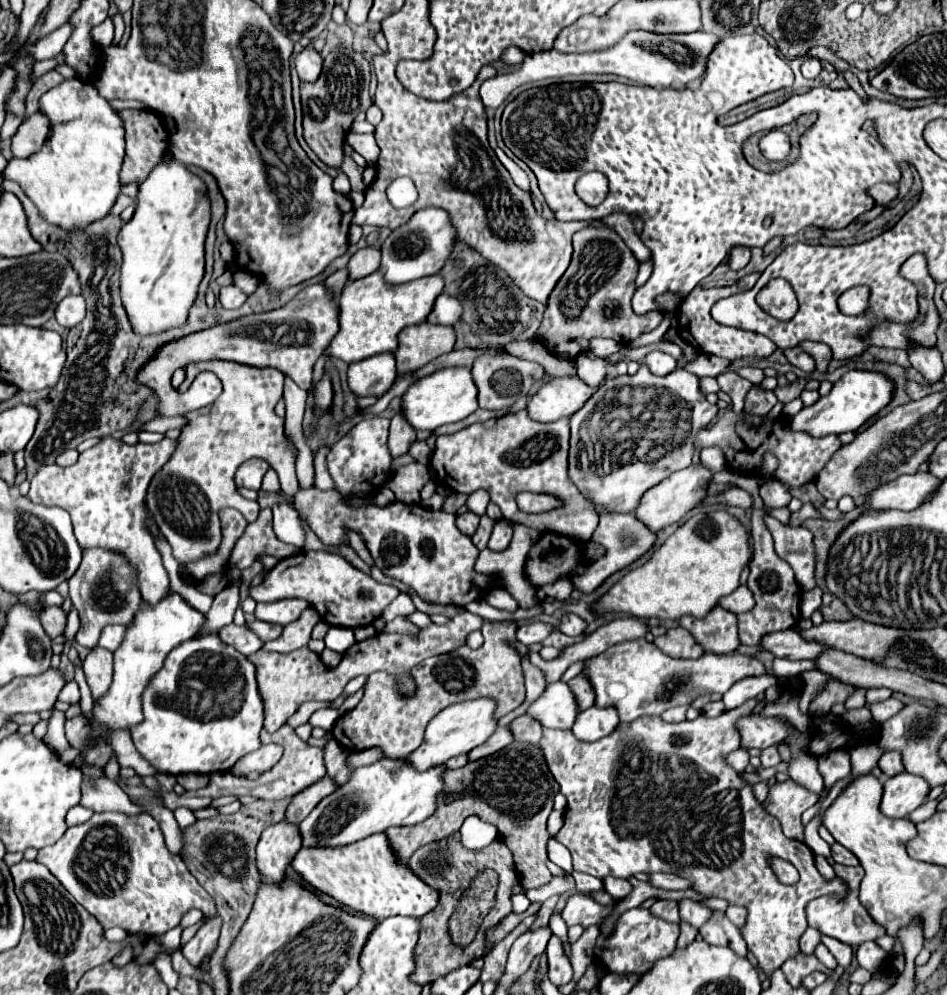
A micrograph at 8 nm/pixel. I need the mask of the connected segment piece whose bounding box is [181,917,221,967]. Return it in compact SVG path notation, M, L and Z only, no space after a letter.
M207 917L207 923L195 933L195 937L187 945L183 945L181 953L193 967L199 967L205 957L211 957L215 953L219 929L221 929L219 917Z

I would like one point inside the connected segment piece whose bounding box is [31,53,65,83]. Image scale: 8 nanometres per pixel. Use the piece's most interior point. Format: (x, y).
(40, 68)

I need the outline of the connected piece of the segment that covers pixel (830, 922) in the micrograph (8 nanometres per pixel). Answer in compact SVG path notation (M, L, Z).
M833 863L835 874L845 885L847 885L847 893L843 899L839 899L837 895L823 895L819 899L813 899L807 905L807 921L811 927L819 929L823 935L835 937L851 947L857 947L865 941L875 941L877 937L883 935L883 929L879 929L879 925L875 925L875 921L871 921L871 915L867 913L867 909L863 909L863 905L859 903L859 883L863 879L863 867L844 866Z

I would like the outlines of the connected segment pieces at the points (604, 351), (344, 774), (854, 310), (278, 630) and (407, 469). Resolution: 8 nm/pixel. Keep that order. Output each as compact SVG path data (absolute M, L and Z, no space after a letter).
M595 339L591 343L591 351L597 355L597 357L609 357L613 353L617 353L621 349L621 345L617 341L611 341L611 339Z
M335 739L325 745L325 767L327 773L331 773L333 781L337 781L337 785L343 785L351 775L351 769L345 767L347 755L347 749L343 749L343 745L339 745Z
M851 287L839 297L839 311L843 315L859 315L867 309L867 287Z
M253 621L247 623L249 629L253 629L259 637L263 637L263 641L273 641L283 633L283 625L273 625L273 623L265 623L265 621Z
M409 463L396 469L391 477L391 481L387 483L387 487L395 493L397 501L403 503L421 503L419 497L419 489L431 481L431 473L429 473L429 465L423 463Z

